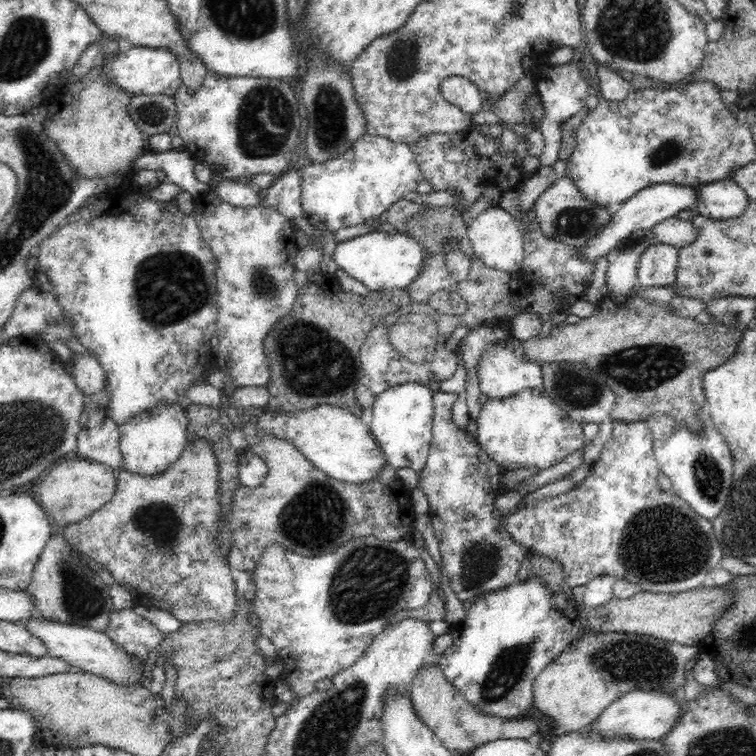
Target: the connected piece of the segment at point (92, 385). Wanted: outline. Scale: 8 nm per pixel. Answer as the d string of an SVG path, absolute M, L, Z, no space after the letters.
M75 353L71 372L77 387L85 395L98 397L106 388L106 371L92 354L86 356Z

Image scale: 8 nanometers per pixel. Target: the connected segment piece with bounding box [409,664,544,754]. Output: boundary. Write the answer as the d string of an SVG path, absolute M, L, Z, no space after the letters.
M437 665L424 666L417 676L414 676L409 687L416 715L434 735L442 741L448 750L458 753L472 751L478 744L486 744L498 739L529 739L538 738L540 721L535 718L501 719L494 715L487 715L478 708L470 705L466 698L454 688L446 679L442 668Z

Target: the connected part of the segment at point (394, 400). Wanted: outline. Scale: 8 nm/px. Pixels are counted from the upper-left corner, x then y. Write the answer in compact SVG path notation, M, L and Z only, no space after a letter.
M419 382L400 383L381 392L372 407L371 434L382 445L382 451L394 469L412 468L417 473L426 466L433 437L434 392Z

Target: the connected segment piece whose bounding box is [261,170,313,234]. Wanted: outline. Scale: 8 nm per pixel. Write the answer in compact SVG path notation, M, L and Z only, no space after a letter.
M295 170L276 177L272 186L267 189L265 199L261 197L261 205L280 212L308 234L313 227L308 223L301 208L301 182L302 173Z

